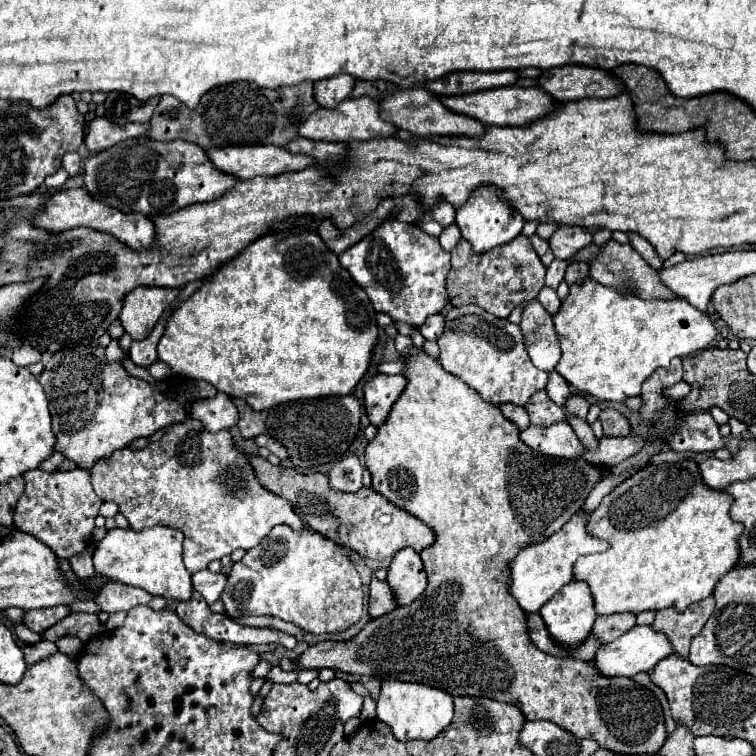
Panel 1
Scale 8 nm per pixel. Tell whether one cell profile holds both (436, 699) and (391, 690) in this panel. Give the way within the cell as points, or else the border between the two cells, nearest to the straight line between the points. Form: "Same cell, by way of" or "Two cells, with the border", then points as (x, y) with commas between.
Same cell, by way of (436, 696), (403, 703)

